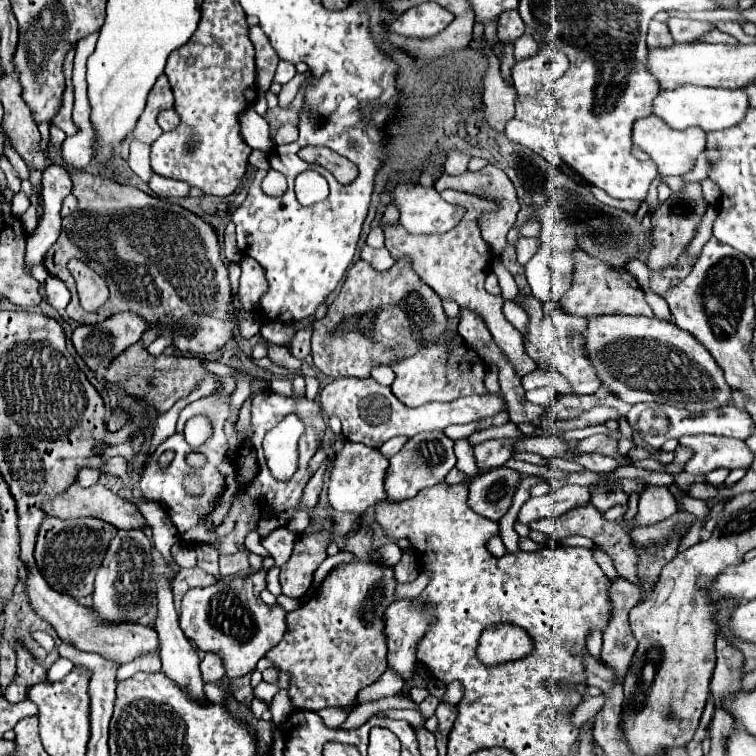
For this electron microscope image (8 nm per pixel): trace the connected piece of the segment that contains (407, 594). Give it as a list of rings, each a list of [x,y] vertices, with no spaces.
[[[423,571],[411,583],[399,583],[395,590],[395,600],[418,597],[429,582],[429,573]]]

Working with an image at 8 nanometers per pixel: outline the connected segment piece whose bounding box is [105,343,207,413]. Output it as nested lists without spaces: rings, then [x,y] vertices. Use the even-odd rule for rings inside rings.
[[[135,343],[111,361],[111,365],[107,367],[105,379],[111,383],[121,383],[131,395],[147,399],[147,403],[157,413],[163,413],[172,407],[179,397],[187,397],[199,385],[199,381],[205,379],[205,375],[207,375],[207,371],[203,369],[203,359],[167,357],[167,355],[153,357],[147,353],[147,349],[143,345]],[[149,379],[153,381],[153,385],[147,385]]]

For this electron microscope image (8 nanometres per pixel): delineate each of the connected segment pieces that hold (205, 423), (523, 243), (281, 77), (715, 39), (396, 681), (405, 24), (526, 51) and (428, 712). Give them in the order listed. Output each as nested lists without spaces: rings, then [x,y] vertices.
[[[207,415],[191,417],[185,423],[185,437],[187,437],[187,443],[191,447],[203,445],[207,439],[211,439],[211,435],[213,435],[213,425],[211,425],[211,421],[209,421]]]
[[[521,237],[517,241],[517,261],[524,266],[535,255],[537,249],[539,249],[539,239]]]
[[[279,61],[279,67],[277,67],[277,73],[275,73],[273,81],[285,85],[287,81],[291,81],[291,79],[295,77],[295,73],[297,73],[297,71],[295,71],[295,65],[293,65],[293,63],[289,63],[289,61]]]
[[[711,29],[703,39],[699,39],[699,41],[709,41],[709,43],[729,43],[729,45],[737,45],[737,39],[735,37],[731,37],[731,35],[727,35],[727,33],[723,33],[723,31],[719,31],[719,29]]]
[[[389,667],[387,673],[383,673],[379,683],[363,689],[363,693],[357,697],[357,703],[375,701],[375,699],[381,699],[381,697],[387,697],[387,695],[397,695],[401,689],[403,689],[403,677]]]
[[[429,1],[429,3],[423,3],[419,7],[405,11],[395,23],[389,25],[389,29],[405,37],[427,39],[441,33],[451,21],[453,21],[453,13]]]
[[[525,33],[519,41],[515,41],[515,59],[517,61],[533,57],[537,53],[539,53],[539,43],[529,33]]]
[[[430,695],[419,705],[420,712],[422,713],[425,721],[435,714],[435,710],[439,703],[440,701],[436,697]]]

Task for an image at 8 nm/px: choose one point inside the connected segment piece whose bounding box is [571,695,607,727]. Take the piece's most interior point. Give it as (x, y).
(589, 707)

